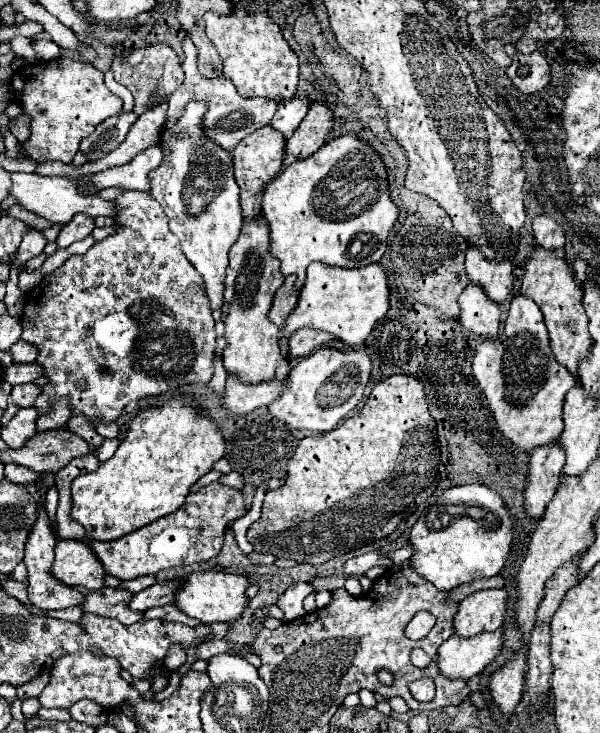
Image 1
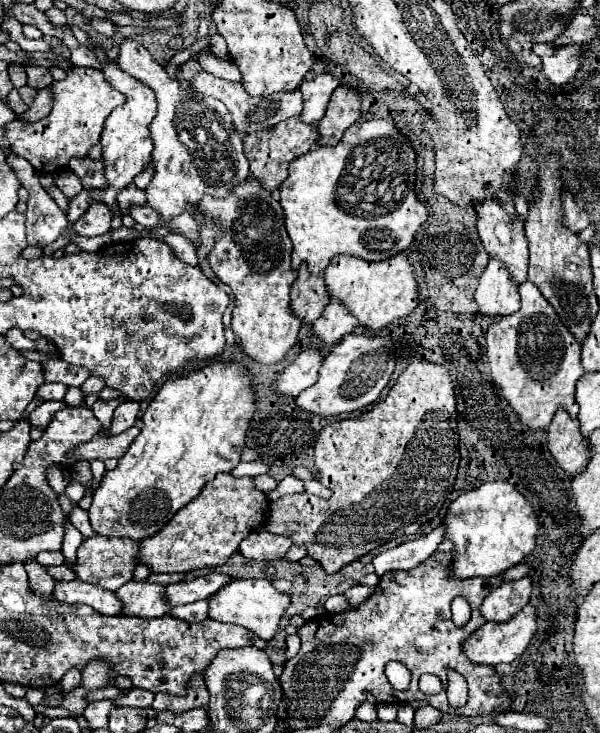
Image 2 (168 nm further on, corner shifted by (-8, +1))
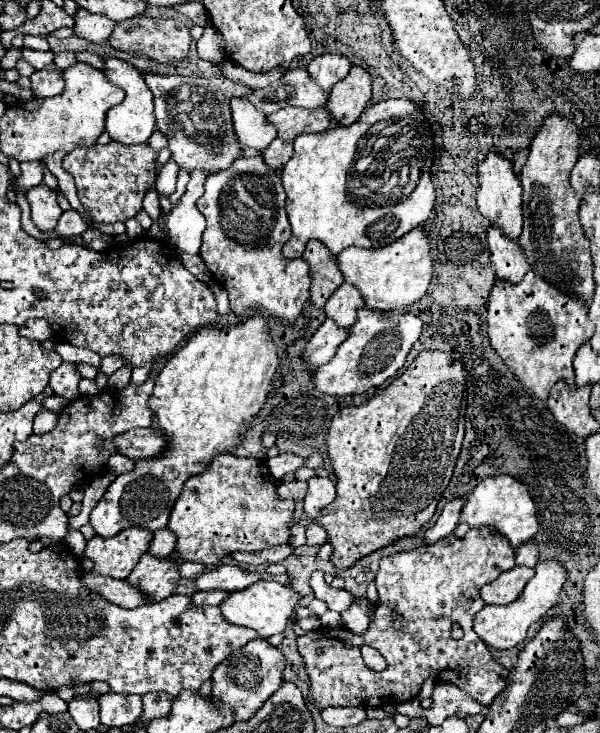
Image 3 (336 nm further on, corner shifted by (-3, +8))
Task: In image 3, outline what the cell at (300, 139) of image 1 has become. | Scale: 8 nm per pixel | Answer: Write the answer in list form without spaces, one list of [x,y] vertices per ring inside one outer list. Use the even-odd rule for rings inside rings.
[[[352,66],[350,74],[334,84],[326,108],[338,124],[352,124],[364,112],[372,98],[372,78],[360,66]]]

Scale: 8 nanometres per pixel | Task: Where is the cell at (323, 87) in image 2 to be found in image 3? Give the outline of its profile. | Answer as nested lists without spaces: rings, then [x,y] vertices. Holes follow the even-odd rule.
[[[322,54],[310,60],[310,64],[306,66],[306,70],[310,72],[310,76],[320,84],[320,88],[324,92],[330,92],[330,88],[340,82],[342,78],[348,76],[350,70],[350,60],[342,54]]]

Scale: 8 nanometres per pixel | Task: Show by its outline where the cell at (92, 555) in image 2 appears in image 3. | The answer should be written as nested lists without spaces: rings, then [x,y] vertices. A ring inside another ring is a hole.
[[[126,528],[112,538],[94,536],[86,546],[86,556],[94,562],[94,574],[104,574],[104,576],[112,576],[112,578],[126,578],[126,576],[130,576],[130,572],[138,564],[140,556],[144,552],[148,552],[152,538],[154,538],[154,532],[150,534],[144,528]]]

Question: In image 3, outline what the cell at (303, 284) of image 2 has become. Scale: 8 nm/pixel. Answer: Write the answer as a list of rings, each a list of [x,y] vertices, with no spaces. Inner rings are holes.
[[[310,240],[302,258],[310,264],[312,272],[310,300],[316,308],[324,308],[326,300],[344,282],[344,276],[336,264],[336,256],[330,254],[320,240]]]

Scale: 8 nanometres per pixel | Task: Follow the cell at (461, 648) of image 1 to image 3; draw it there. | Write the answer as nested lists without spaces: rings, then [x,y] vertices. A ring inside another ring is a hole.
[[[540,562],[536,566],[536,576],[526,584],[526,588],[522,590],[518,600],[514,600],[506,606],[484,606],[474,616],[476,634],[484,640],[484,644],[488,648],[496,648],[496,650],[508,650],[508,648],[524,644],[532,626],[538,624],[546,616],[550,606],[558,604],[560,592],[564,588],[566,580],[568,580],[568,570],[564,568],[564,564],[560,564],[560,562]]]

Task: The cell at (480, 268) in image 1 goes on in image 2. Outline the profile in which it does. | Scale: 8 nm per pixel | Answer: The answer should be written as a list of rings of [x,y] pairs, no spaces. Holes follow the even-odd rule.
[[[485,199],[477,211],[477,231],[479,231],[479,237],[483,241],[483,247],[489,255],[489,259],[499,259],[507,267],[507,271],[509,271],[511,279],[515,279],[515,283],[519,283],[519,285],[525,283],[529,251],[527,251],[527,237],[523,231],[523,223],[519,219],[509,217],[495,199]]]

